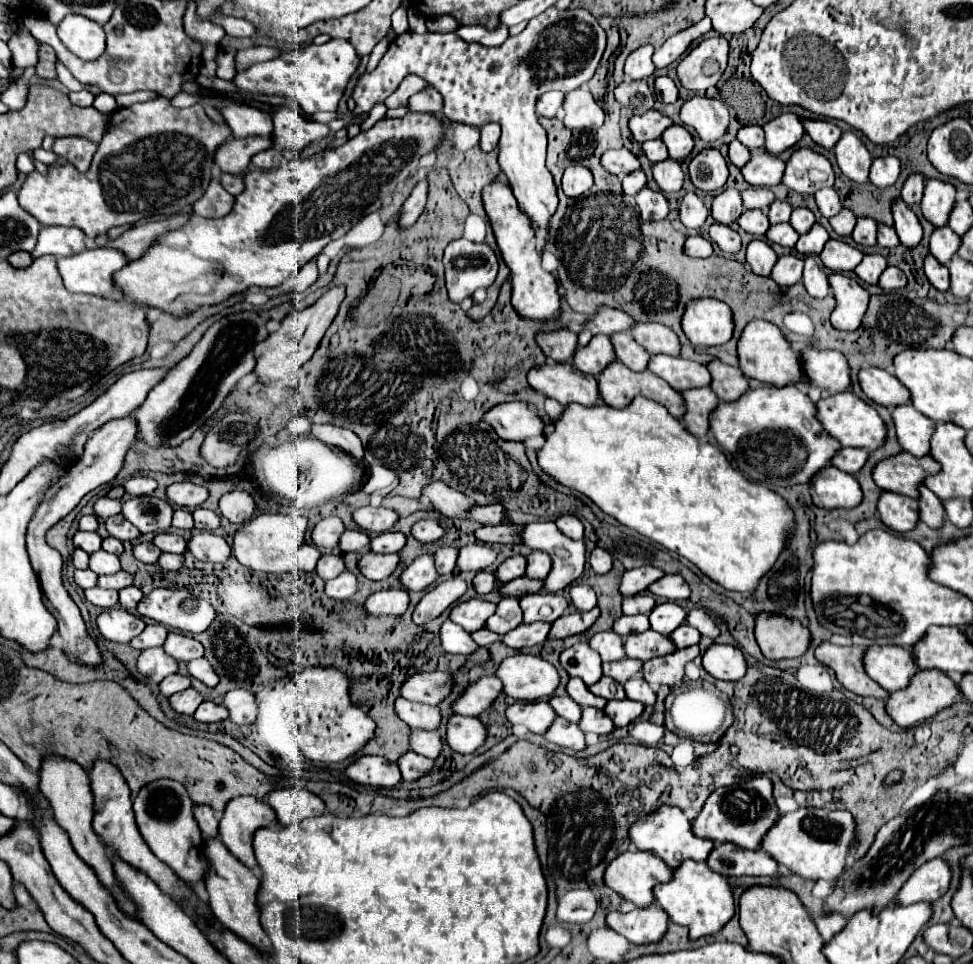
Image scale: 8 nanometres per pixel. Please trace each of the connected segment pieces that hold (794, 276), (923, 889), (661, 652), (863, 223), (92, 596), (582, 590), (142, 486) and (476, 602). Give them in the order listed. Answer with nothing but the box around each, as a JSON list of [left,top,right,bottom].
[[771,254,803,286],[895,858,951,904],[625,630,675,662],[853,218,877,246],[85,586,119,608],[569,584,597,612],[123,476,157,496],[449,598,497,632]]

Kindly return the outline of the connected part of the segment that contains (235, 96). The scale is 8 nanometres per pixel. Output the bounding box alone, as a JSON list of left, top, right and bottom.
[217,38,361,116]

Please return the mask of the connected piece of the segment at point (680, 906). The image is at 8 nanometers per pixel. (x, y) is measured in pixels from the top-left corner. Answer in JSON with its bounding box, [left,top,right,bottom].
[653,860,735,940]

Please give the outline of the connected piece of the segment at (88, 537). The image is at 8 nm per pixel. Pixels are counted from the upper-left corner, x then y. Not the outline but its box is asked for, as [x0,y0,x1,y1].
[73,530,101,554]

